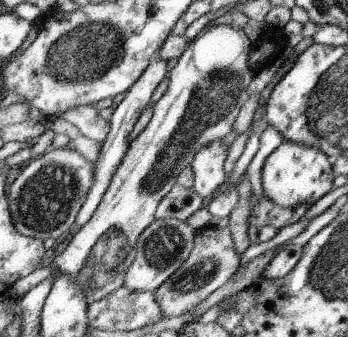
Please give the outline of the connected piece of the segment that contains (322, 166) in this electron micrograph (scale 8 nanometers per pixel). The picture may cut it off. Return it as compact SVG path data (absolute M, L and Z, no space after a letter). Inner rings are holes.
M282 141L263 162L260 171L262 195L272 200L278 208L294 208L299 204L310 206L332 188L332 172L329 156L315 146Z

